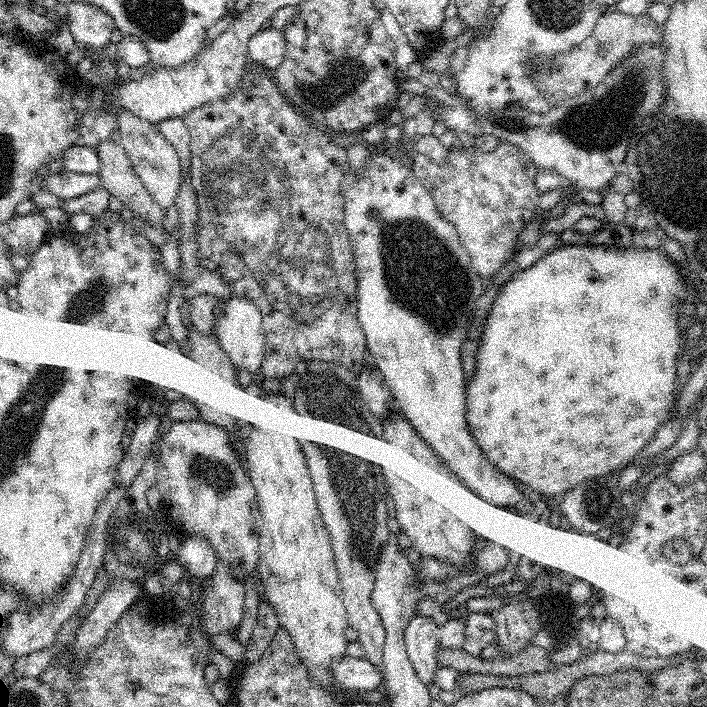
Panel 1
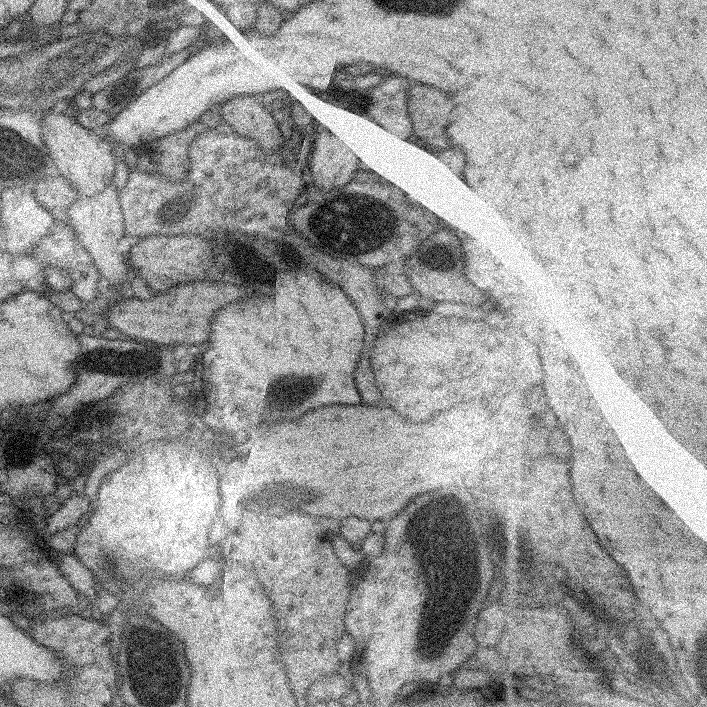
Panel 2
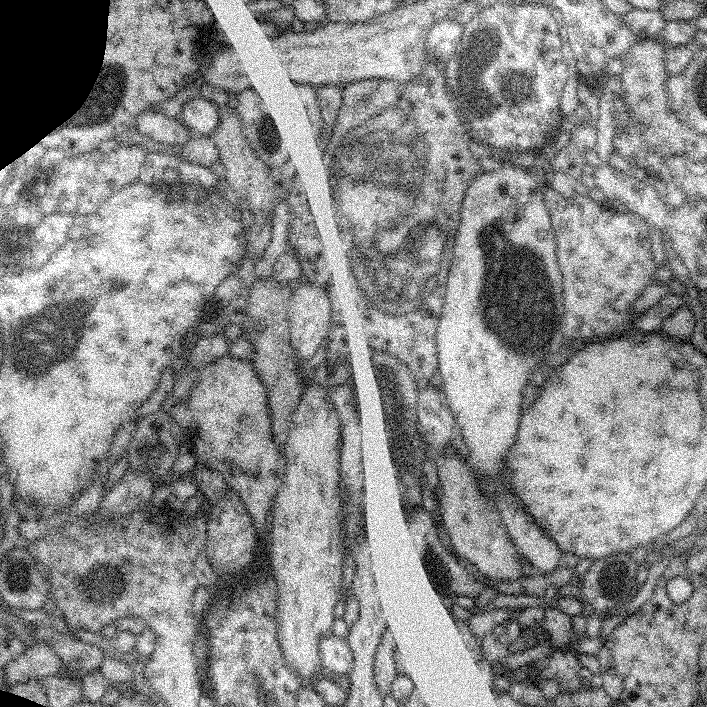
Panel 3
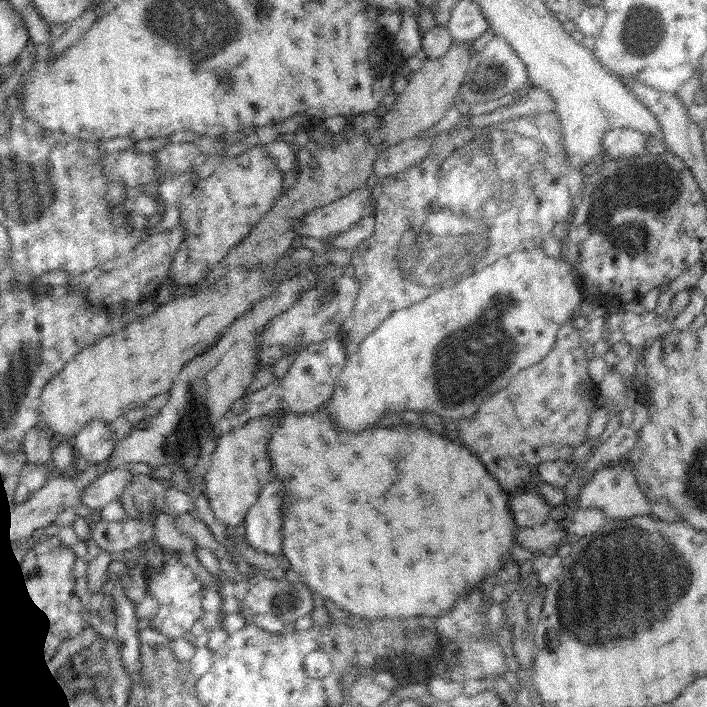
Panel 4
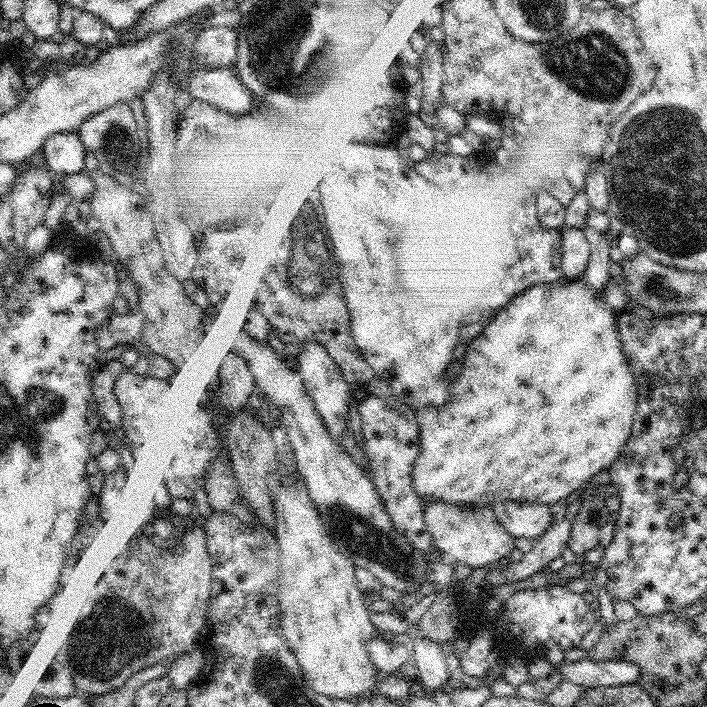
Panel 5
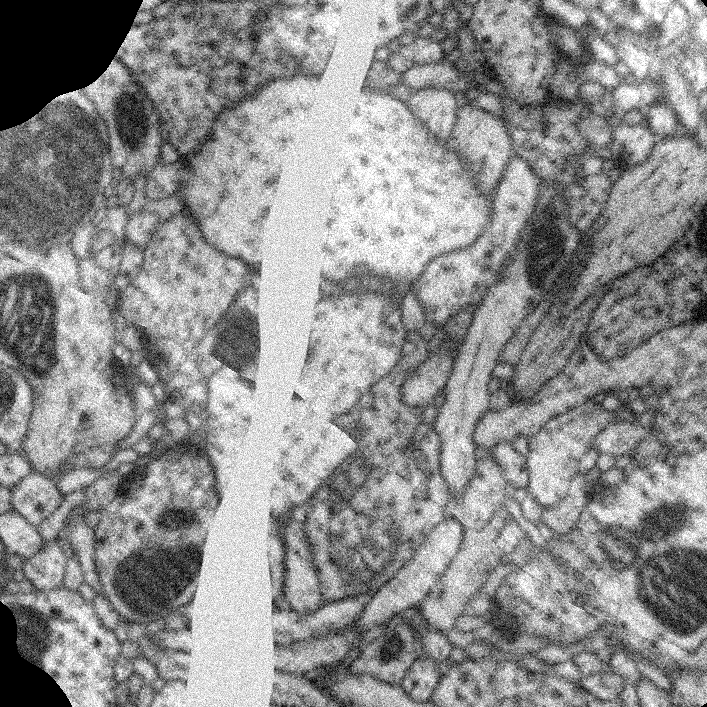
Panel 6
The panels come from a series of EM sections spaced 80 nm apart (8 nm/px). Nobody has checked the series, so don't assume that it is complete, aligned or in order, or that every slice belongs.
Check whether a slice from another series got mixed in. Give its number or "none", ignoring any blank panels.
2

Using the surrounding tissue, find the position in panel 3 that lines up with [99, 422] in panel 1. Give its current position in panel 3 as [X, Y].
[150, 335]

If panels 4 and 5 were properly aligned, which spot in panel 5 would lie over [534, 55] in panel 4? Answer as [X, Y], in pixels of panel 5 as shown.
[108, 96]

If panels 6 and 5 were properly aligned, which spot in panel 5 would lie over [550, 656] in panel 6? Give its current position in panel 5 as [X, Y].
[26, 270]

